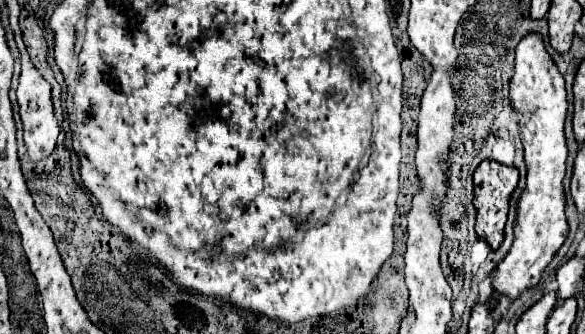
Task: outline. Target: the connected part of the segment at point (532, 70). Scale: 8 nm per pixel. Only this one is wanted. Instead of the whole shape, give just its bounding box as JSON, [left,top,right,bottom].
[493,32,569,300]

